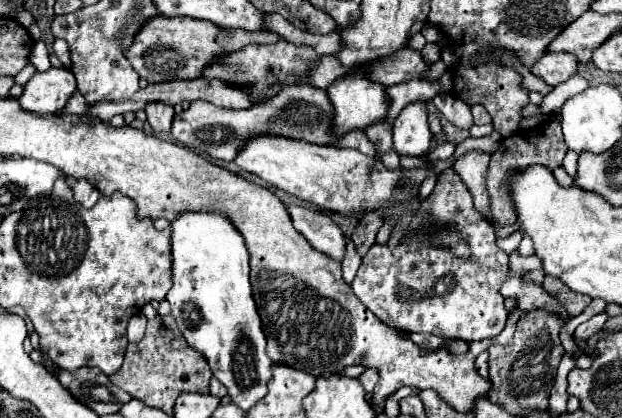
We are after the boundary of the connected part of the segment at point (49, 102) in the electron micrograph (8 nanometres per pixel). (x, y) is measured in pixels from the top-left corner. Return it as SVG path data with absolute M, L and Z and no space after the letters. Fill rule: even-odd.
M49 67L43 73L35 73L23 87L19 105L33 113L57 113L63 111L69 97L75 93L77 83L69 69Z

